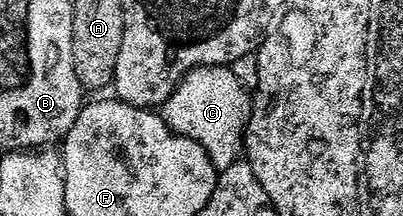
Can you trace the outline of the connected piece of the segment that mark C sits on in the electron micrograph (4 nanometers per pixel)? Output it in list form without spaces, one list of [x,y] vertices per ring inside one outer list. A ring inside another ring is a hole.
[[[227,65],[195,67],[179,80],[171,96],[161,104],[163,120],[178,135],[197,141],[197,145],[209,153],[216,172],[225,170],[240,158],[243,132],[247,130],[253,102],[248,88],[246,91],[242,81],[231,71],[234,70]]]

